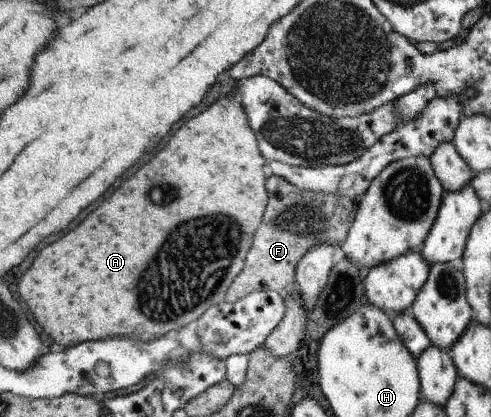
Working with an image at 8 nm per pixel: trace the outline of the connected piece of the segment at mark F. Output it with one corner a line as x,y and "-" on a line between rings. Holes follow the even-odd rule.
275,175
266,182
266,190
270,200
262,223
255,233
256,246
251,246
242,271
234,278
226,292
225,301
228,303
236,303
257,291
277,292
282,299
288,299
296,290
295,270
302,259
318,242
341,246
354,221
357,199
348,191
331,193
325,197
315,191
301,190
-
324,228
328,228
328,236
322,236

